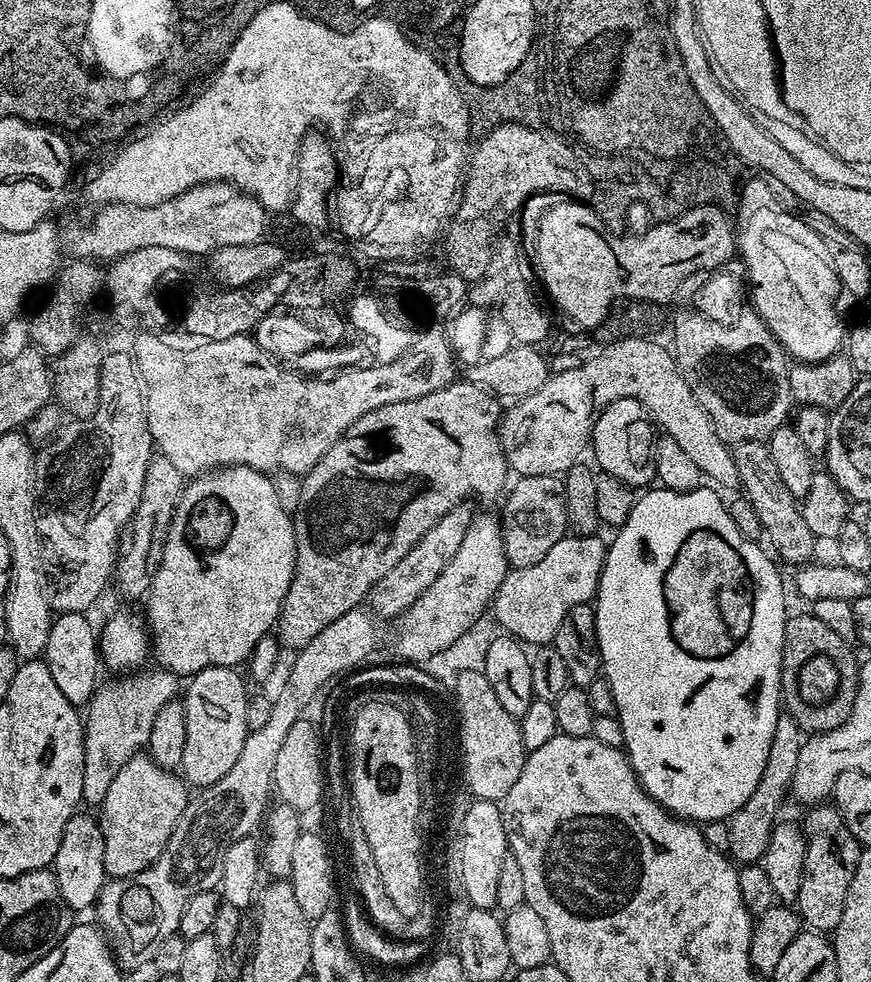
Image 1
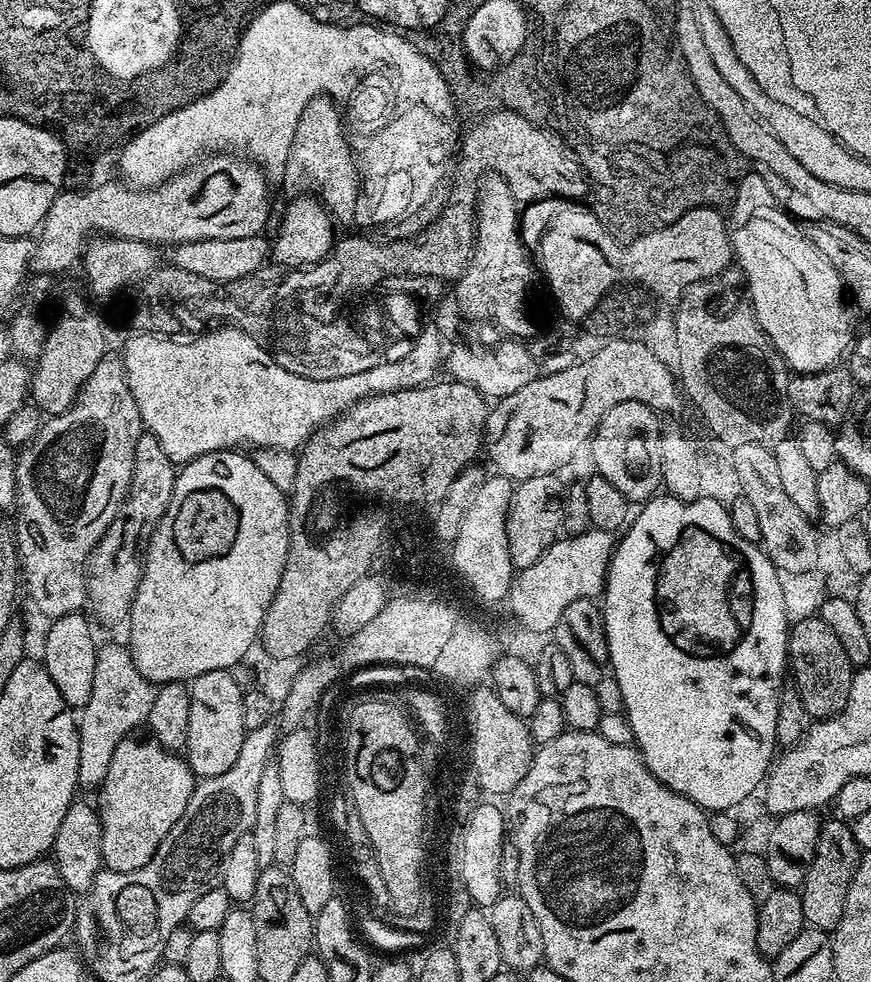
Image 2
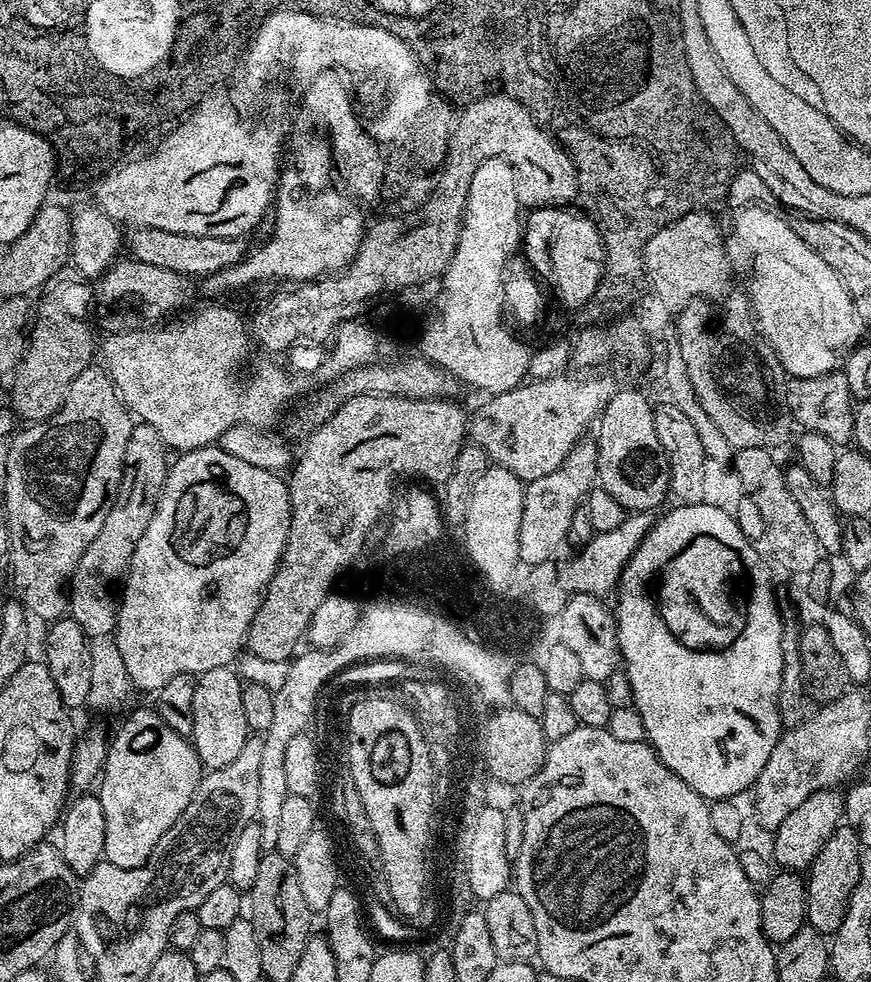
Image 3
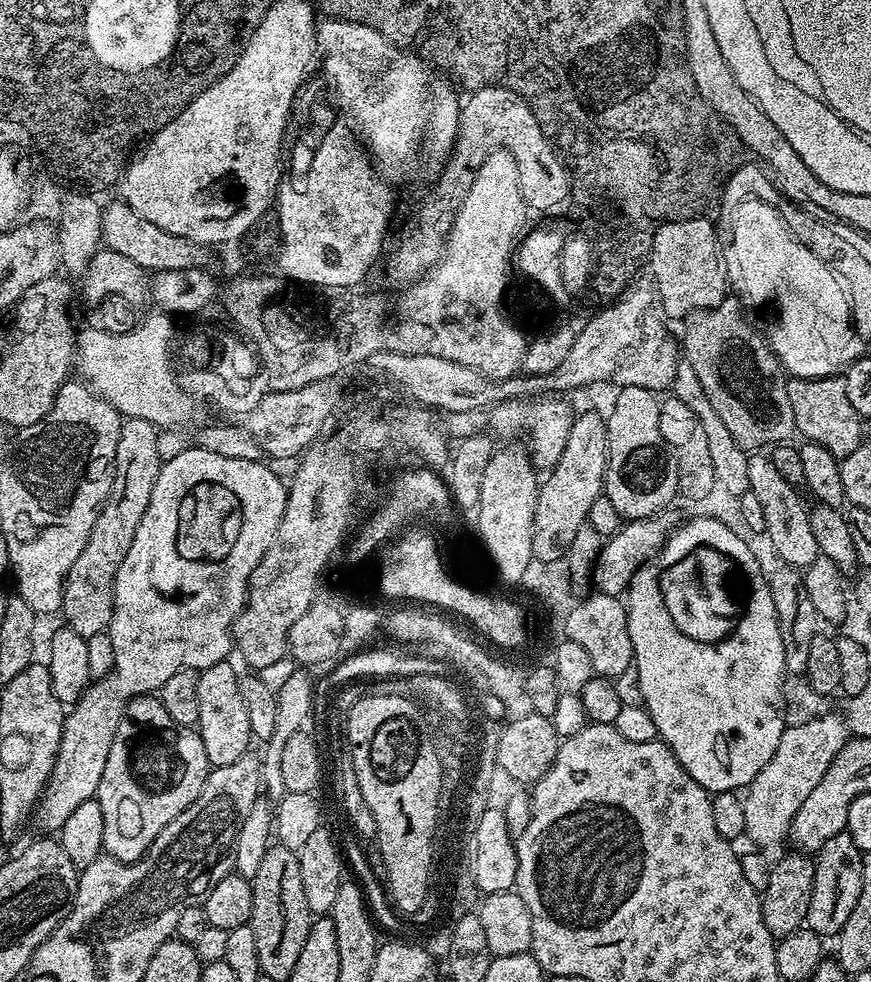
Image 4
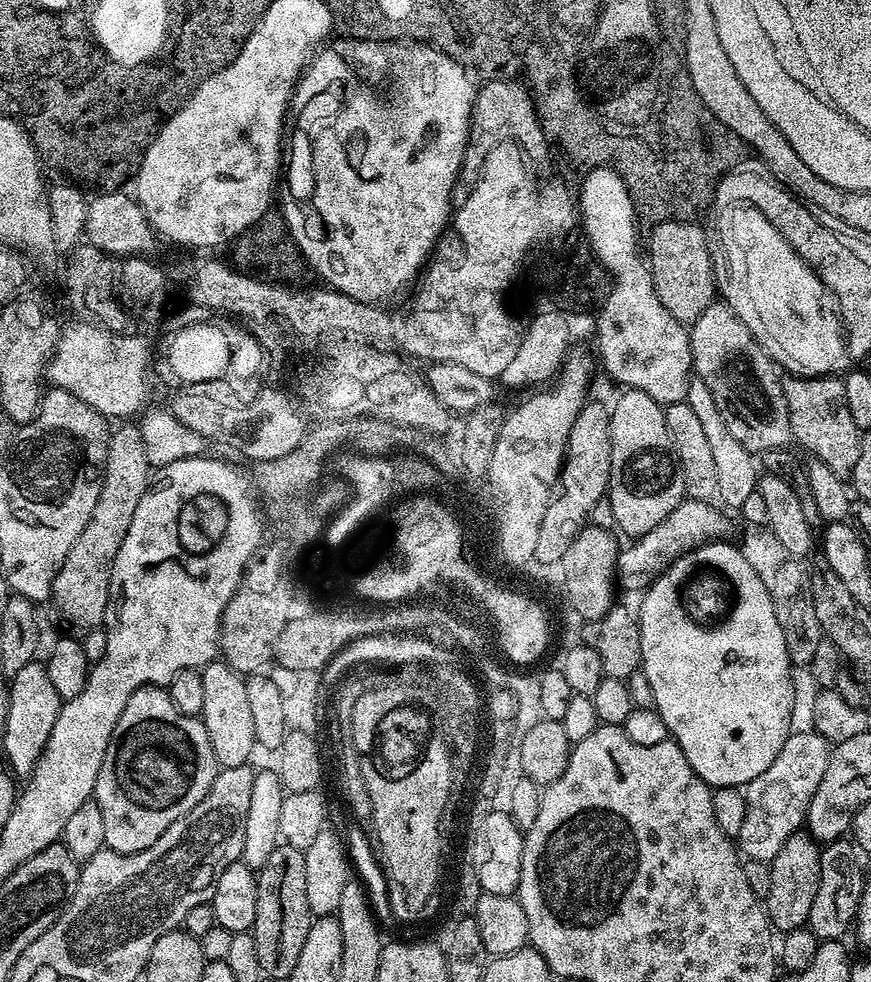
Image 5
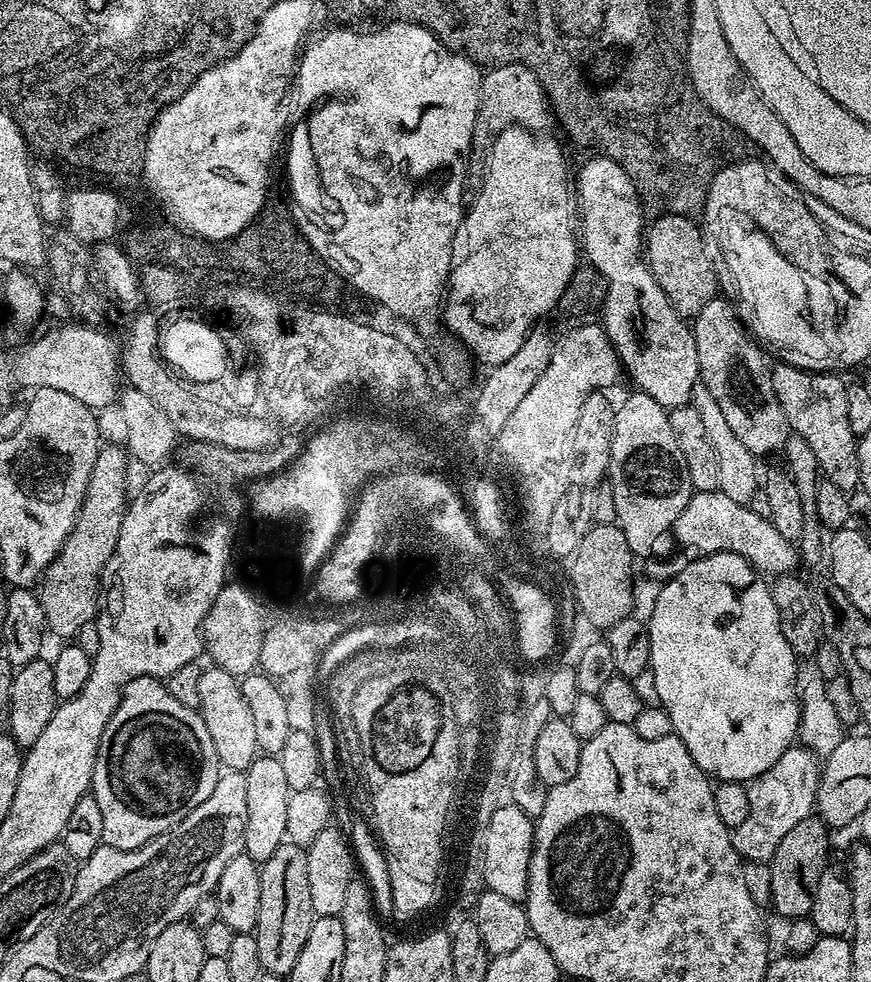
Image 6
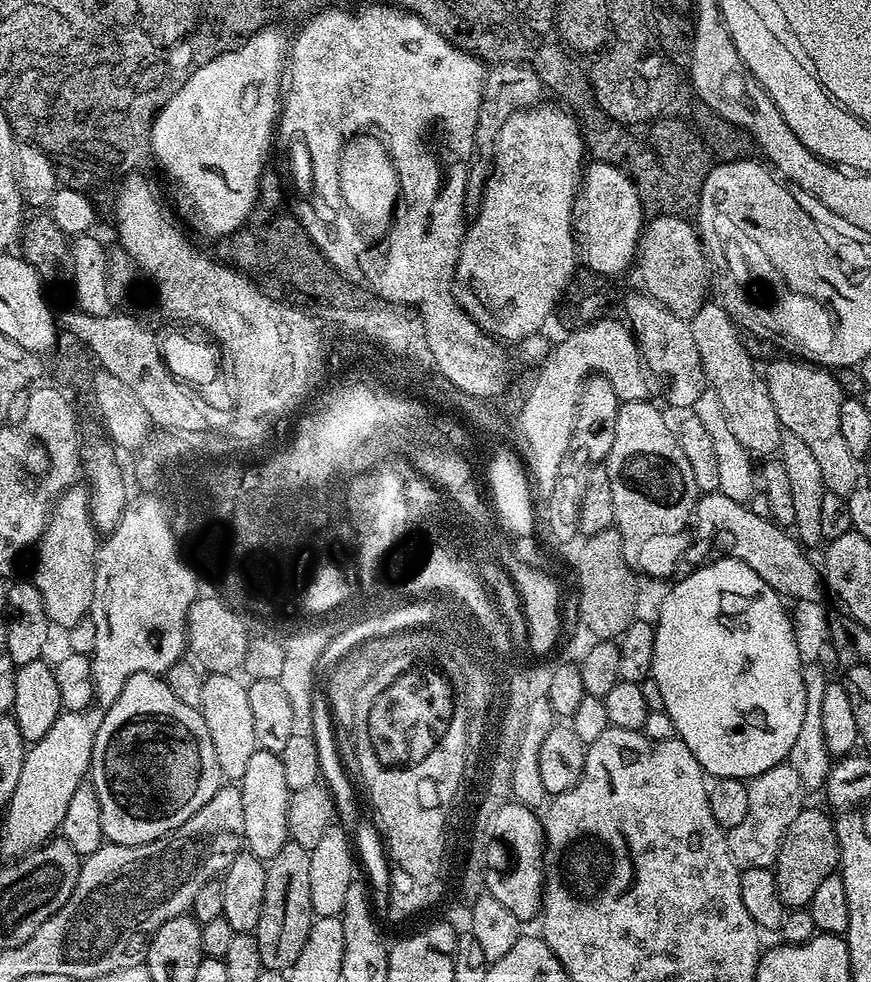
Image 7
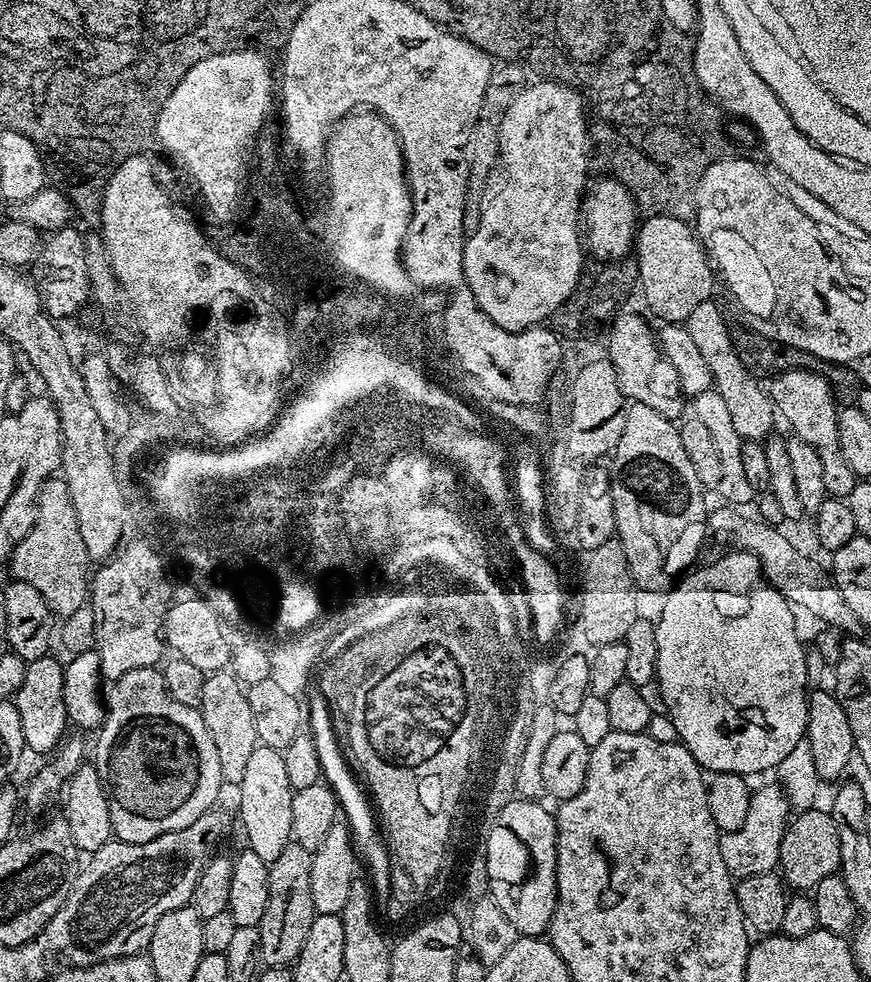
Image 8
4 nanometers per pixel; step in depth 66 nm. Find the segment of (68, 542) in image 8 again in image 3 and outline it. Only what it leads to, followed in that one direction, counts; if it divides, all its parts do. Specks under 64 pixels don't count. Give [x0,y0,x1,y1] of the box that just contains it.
[70,422,170,638]

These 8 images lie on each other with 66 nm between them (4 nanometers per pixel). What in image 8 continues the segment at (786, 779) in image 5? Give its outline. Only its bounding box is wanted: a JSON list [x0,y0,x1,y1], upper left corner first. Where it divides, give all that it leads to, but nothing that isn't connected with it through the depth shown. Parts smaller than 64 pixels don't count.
[721,783,790,878]

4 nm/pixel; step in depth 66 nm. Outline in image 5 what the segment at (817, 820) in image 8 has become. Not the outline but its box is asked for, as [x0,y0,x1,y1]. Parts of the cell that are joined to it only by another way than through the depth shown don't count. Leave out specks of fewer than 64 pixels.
[766,830,821,933]

